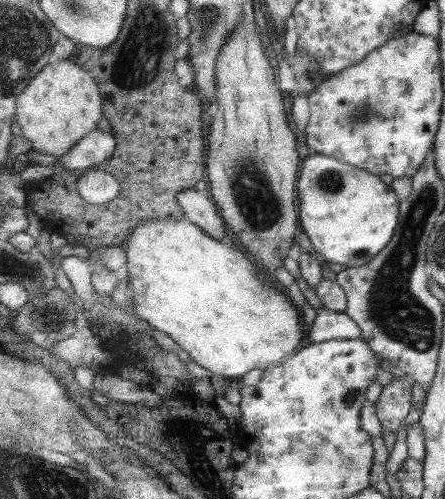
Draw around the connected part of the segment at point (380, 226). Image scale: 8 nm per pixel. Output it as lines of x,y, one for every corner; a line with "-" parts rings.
314,152
302,167
298,179
298,214
301,227
313,243
314,250
329,263
347,265
349,269
370,265
390,243
399,223
401,204
395,189
375,174

